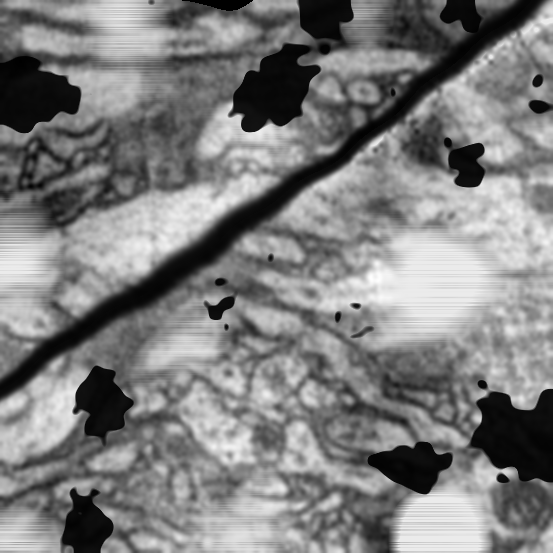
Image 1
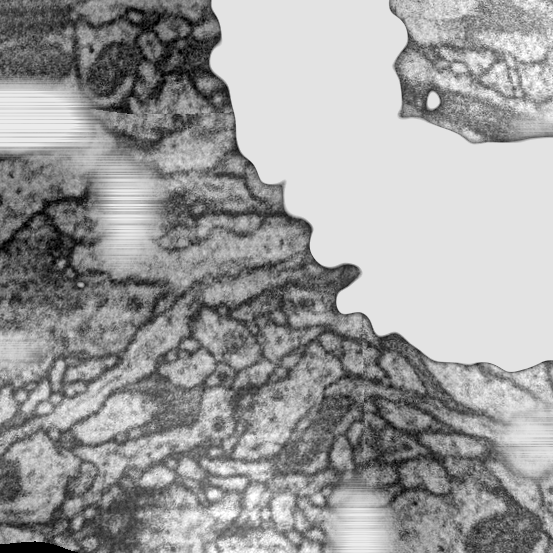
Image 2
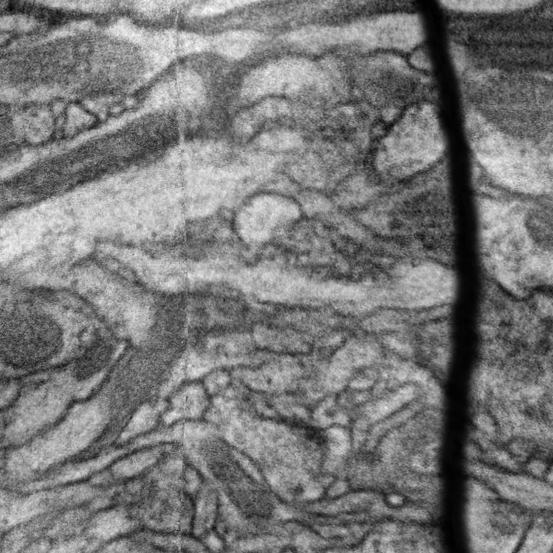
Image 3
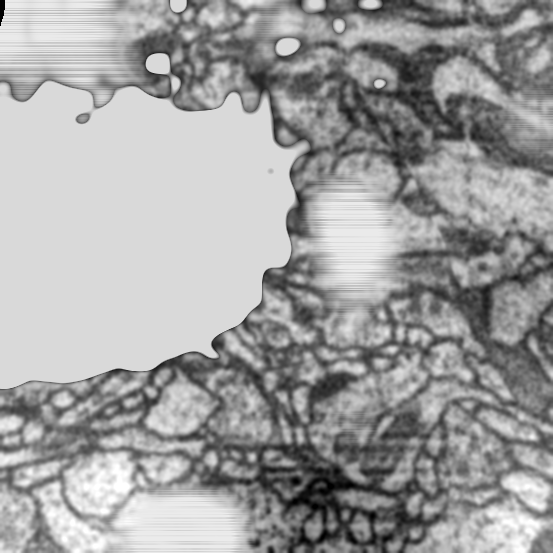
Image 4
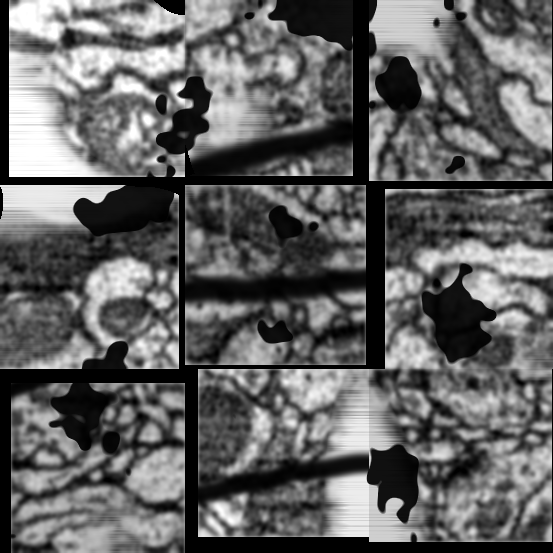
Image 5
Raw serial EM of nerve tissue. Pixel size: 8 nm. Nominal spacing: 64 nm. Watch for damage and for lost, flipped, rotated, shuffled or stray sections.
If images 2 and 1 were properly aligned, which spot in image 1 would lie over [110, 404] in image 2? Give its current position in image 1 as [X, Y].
[407, 432]

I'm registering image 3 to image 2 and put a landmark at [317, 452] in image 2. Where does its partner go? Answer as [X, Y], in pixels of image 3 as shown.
[232, 495]

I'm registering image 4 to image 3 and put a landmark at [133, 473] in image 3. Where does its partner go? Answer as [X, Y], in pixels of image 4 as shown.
[495, 430]

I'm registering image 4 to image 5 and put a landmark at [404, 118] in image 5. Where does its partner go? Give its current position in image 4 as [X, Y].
[446, 404]

